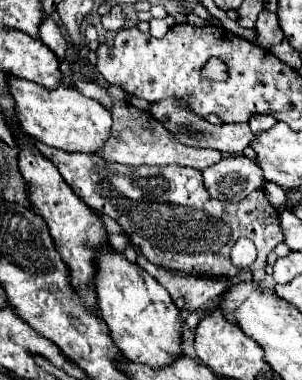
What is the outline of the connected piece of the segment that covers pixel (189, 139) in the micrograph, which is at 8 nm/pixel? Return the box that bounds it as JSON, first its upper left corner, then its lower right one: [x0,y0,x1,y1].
[151,99,255,155]

